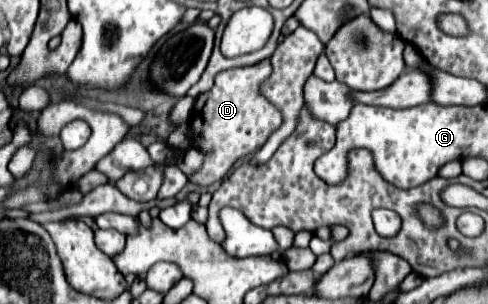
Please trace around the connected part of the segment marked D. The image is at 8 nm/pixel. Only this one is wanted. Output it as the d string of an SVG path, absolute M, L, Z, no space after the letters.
M270 59L250 67L222 71L218 73L214 87L196 99L194 113L190 115L190 127L194 133L194 141L198 141L198 149L208 149L212 151L212 155L204 157L202 169L192 175L190 181L202 187L220 181L238 159L252 155L254 149L264 145L270 133L274 133L282 125L280 109L258 93L258 85L262 83L262 79L268 79L271 73Z

